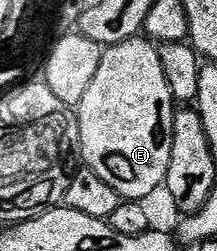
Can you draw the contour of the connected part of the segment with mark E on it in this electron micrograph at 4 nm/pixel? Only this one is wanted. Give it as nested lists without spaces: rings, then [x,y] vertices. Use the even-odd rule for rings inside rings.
[[[139,36],[123,42],[107,45],[102,52],[100,68],[96,68],[96,76],[92,84],[88,84],[88,92],[84,92],[84,100],[76,108],[78,120],[78,144],[81,157],[86,158],[85,165],[100,180],[106,181],[124,200],[146,200],[149,194],[163,189],[168,160],[172,160],[172,120],[176,103],[168,88],[168,80],[164,80],[164,68],[160,64],[158,46]]]

